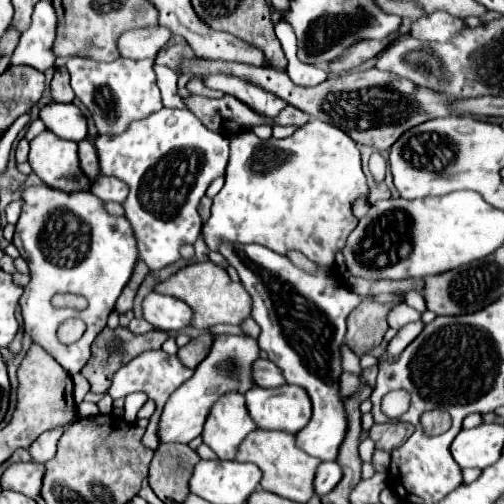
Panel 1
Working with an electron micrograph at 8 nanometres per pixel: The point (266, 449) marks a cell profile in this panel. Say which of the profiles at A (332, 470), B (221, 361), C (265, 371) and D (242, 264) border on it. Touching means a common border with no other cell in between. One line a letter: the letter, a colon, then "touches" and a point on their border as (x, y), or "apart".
A: touches (312, 480)
B: apart
C: apart
D: touches (304, 450)

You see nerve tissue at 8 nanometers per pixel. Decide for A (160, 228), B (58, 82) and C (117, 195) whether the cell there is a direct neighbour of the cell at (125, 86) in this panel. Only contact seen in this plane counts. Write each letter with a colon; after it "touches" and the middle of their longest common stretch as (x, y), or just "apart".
A: touches (130, 124)
B: touches (69, 81)
C: apart

